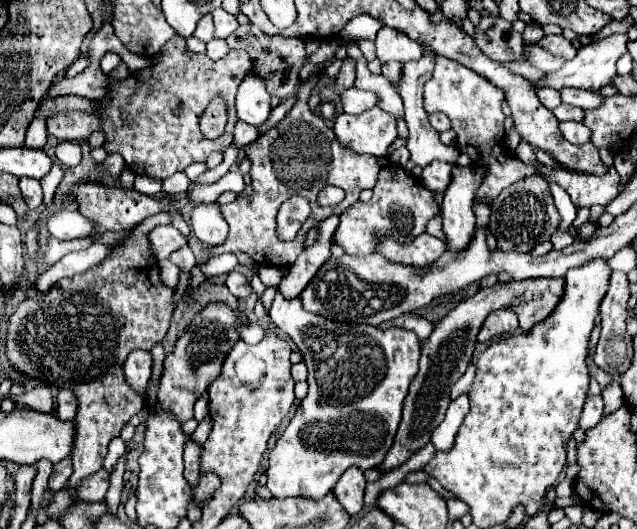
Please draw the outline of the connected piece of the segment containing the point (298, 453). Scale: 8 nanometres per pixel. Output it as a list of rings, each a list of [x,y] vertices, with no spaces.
[[[281,294],[275,296],[269,318],[299,348],[309,370],[309,392],[283,436],[279,436],[275,448],[269,452],[267,488],[277,498],[303,496],[319,500],[329,490],[333,490],[333,486],[349,466],[357,464],[361,470],[367,470],[379,466],[381,460],[385,460],[385,454],[389,452],[393,436],[401,422],[403,400],[407,396],[409,384],[419,370],[417,362],[421,354],[421,342],[415,332],[405,328],[381,330],[369,324],[341,324],[325,320],[325,316],[317,316],[315,312],[305,310],[299,298],[285,300]]]

